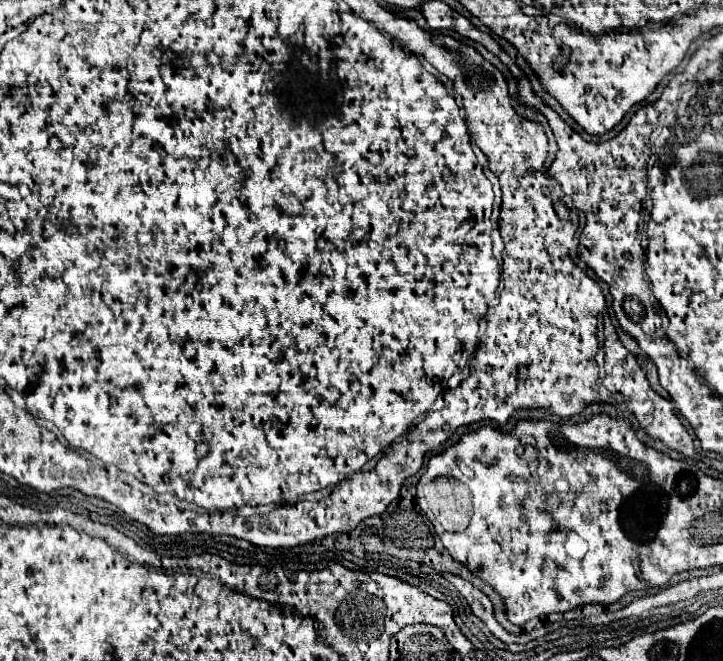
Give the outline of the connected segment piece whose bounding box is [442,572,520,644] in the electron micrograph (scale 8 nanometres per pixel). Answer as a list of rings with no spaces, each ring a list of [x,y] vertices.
[[[444,572],[442,574],[446,580],[450,580],[454,586],[456,586],[456,590],[466,598],[466,602],[470,604],[470,610],[472,610],[472,614],[474,616],[478,616],[486,626],[488,626],[488,630],[498,638],[498,640],[502,640],[504,644],[512,644],[512,642],[520,642],[520,634],[518,636],[514,636],[514,634],[508,634],[496,620],[494,620],[494,612],[492,612],[492,602],[488,600],[488,596],[484,596],[478,588],[474,588],[470,582],[466,582],[466,580],[462,580],[460,576],[454,576],[454,574],[450,574],[450,572]]]

